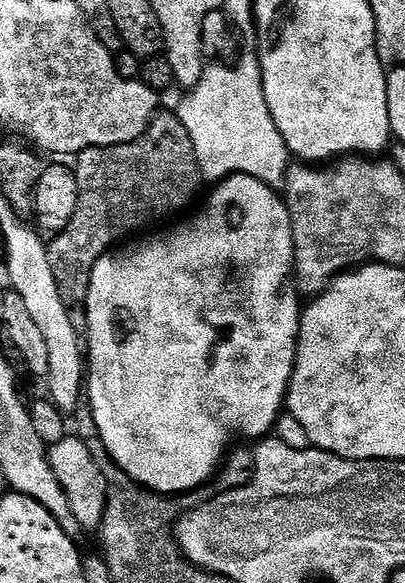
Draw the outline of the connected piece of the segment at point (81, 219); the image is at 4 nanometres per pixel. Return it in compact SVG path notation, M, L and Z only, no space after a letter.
M173 111L164 112L155 115L144 134L140 134L140 138L107 148L89 148L79 152L76 157L73 165L78 187L76 214L72 214L72 222L68 222L66 229L49 241L46 253L52 266L52 274L56 278L56 290L60 290L60 298L64 298L64 306L70 311L72 326L80 334L86 330L86 299L90 289L90 275L99 258L130 238L125 236L184 211L193 202L198 187L204 184L188 130Z

